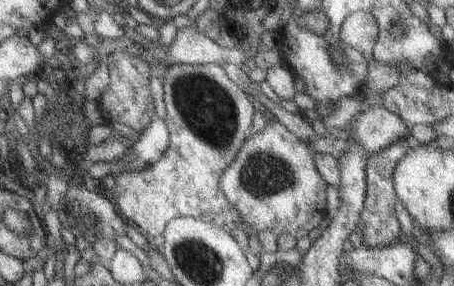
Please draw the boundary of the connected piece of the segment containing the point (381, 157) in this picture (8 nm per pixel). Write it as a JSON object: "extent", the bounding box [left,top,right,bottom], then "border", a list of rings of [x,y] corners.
{"extent":[360,138,411,248],"border":[[[399,138],[389,145],[382,147],[379,151],[369,154],[364,167],[364,178],[366,188],[360,218],[363,221],[361,246],[368,248],[378,248],[387,244],[397,242],[399,239],[399,222],[395,218],[393,203],[397,200],[394,194],[391,172],[398,159],[405,155],[406,149],[411,142],[411,138]]]}

